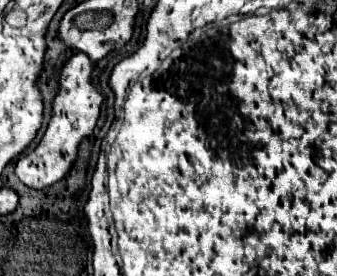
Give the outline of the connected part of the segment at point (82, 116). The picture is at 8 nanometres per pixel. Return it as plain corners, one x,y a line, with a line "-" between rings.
76,53
62,67
60,91
56,93
54,103
52,103
52,119
48,123
48,129
40,145
32,153
18,157
16,161
16,175
26,187
40,191
44,187
50,187
58,179
62,179
76,163
80,141
92,135
96,121
100,117
100,107
102,107
102,95
92,85
92,69
94,69
94,61
86,53

